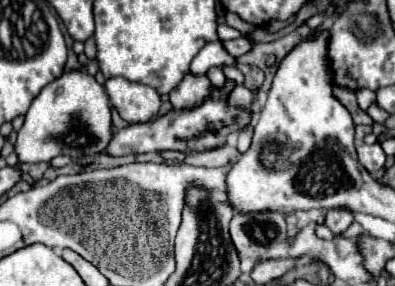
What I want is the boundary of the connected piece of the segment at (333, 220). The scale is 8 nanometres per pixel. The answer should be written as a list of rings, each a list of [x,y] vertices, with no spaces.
[[[328,209],[326,211],[326,225],[332,229],[334,235],[344,233],[352,221],[354,221],[354,213],[350,213],[348,209]]]

